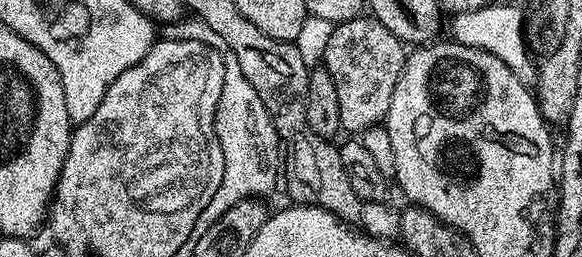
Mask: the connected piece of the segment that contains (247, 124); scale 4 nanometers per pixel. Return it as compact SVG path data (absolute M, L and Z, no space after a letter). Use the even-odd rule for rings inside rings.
M230 57L224 58L224 89L220 93L220 105L216 105L214 124L216 125L216 137L220 141L220 153L224 153L224 181L220 181L220 189L216 189L216 197L212 197L212 201L208 201L208 209L204 209L204 213L200 213L200 217L196 217L195 236L208 233L208 225L212 225L212 221L224 217L224 213L228 213L228 209L232 209L232 205L245 199L266 197L266 194L277 183L278 186L280 183L280 175L278 179L280 140L274 128L274 122L268 109L264 109L264 101L260 101L260 93L256 93L256 89L252 89L252 85L248 85L248 77L244 77L244 73L240 73L240 65Z

